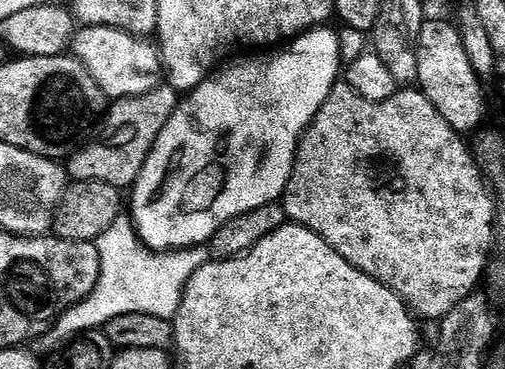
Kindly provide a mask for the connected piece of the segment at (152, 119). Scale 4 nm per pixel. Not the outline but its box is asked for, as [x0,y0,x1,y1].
[66,85,178,189]

